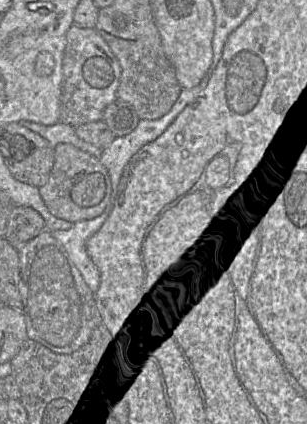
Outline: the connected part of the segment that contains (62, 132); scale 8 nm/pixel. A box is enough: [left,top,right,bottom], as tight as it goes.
[18,120,101,159]

